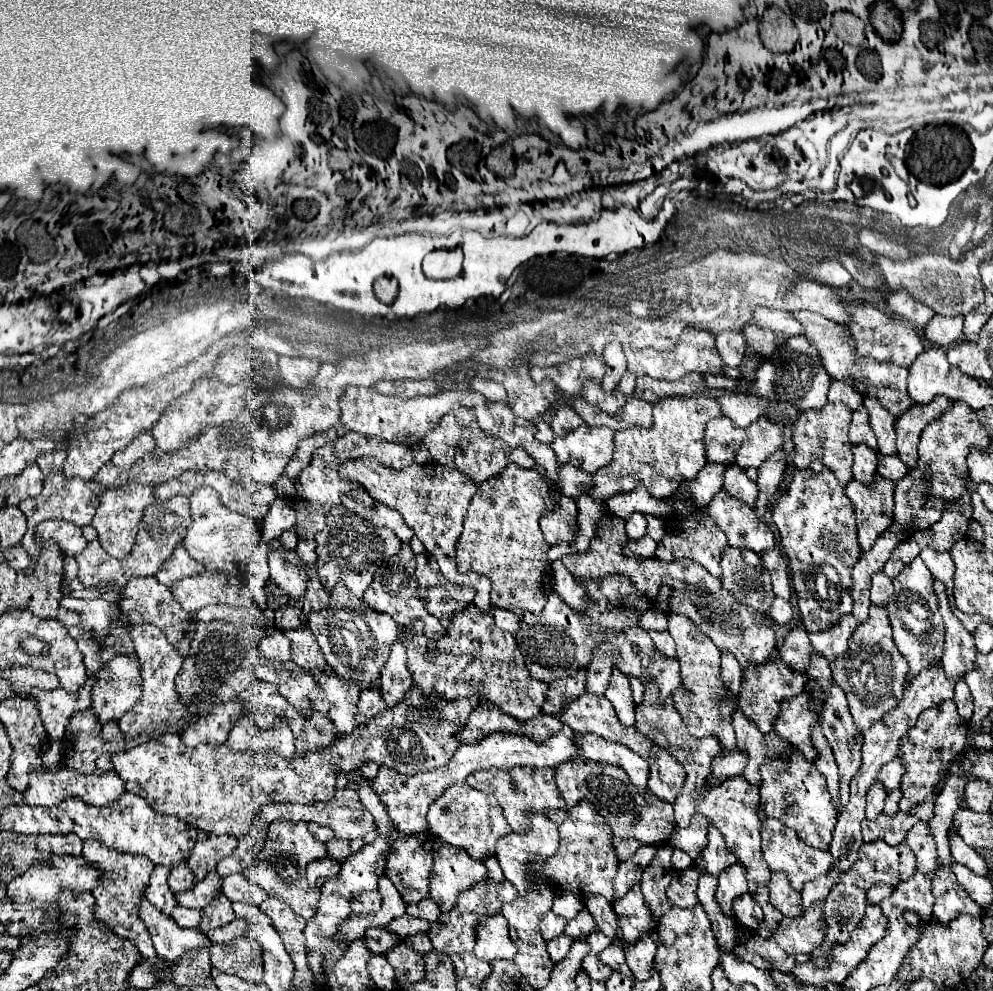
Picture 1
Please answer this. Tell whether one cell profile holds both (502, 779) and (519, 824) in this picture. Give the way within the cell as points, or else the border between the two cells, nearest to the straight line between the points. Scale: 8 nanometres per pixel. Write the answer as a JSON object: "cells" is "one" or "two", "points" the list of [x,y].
{"cells":"one","points":[[511,803]]}

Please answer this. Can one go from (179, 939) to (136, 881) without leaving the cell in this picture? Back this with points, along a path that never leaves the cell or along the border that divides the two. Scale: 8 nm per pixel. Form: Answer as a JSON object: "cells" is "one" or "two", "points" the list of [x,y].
{"cells":"two","points":[[144,897],[141,899],[139,905],[139,917],[144,921],[144,924],[148,927],[148,932],[150,933],[150,938],[152,939],[157,955]]}

